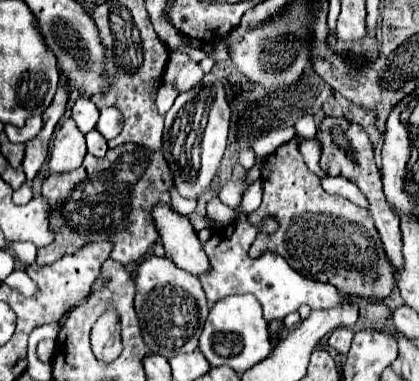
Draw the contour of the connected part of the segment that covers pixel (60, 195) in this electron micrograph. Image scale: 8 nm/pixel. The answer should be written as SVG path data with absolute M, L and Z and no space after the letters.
M122 144L106 152L104 158L94 158L86 154L80 168L66 172L66 174L50 174L42 186L42 198L50 204L50 230L54 230L54 242L50 246L40 248L40 266L52 264L66 254L76 254L86 242L114 242L114 250L110 254L112 260L120 264L132 264L146 256L148 248L158 240L154 220L152 220L152 206L166 202L170 204L170 168L162 156L162 152L152 152L142 146Z

